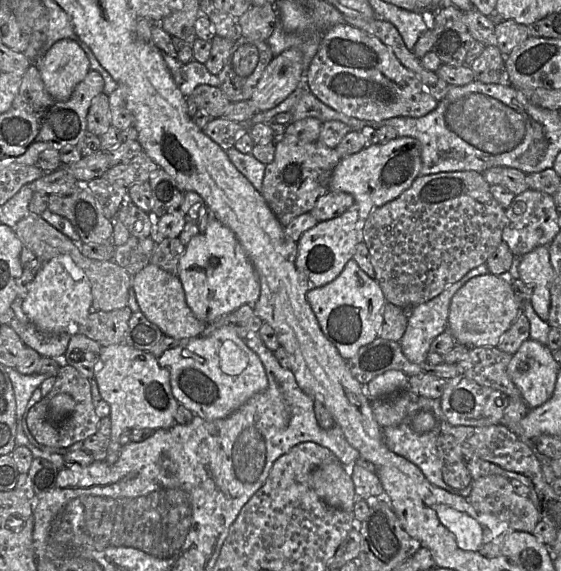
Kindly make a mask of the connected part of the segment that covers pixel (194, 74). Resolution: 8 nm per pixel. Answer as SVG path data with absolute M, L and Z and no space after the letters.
M162 53L170 73L182 94L187 97L199 85L219 86L217 75L210 73L205 64L191 60L183 64L176 57Z

